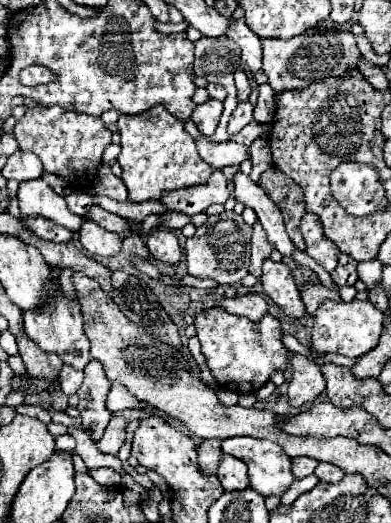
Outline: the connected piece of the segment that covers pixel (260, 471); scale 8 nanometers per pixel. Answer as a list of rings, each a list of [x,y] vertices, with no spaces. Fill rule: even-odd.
[[[227,438],[223,440],[223,452],[241,458],[249,466],[251,488],[261,496],[281,496],[293,484],[289,456],[271,440]]]

